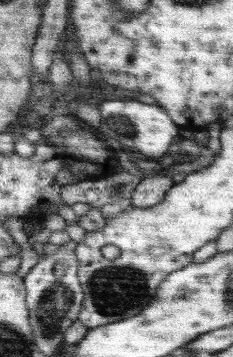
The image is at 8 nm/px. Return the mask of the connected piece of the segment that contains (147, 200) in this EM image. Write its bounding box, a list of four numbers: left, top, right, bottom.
[131,172,178,208]

